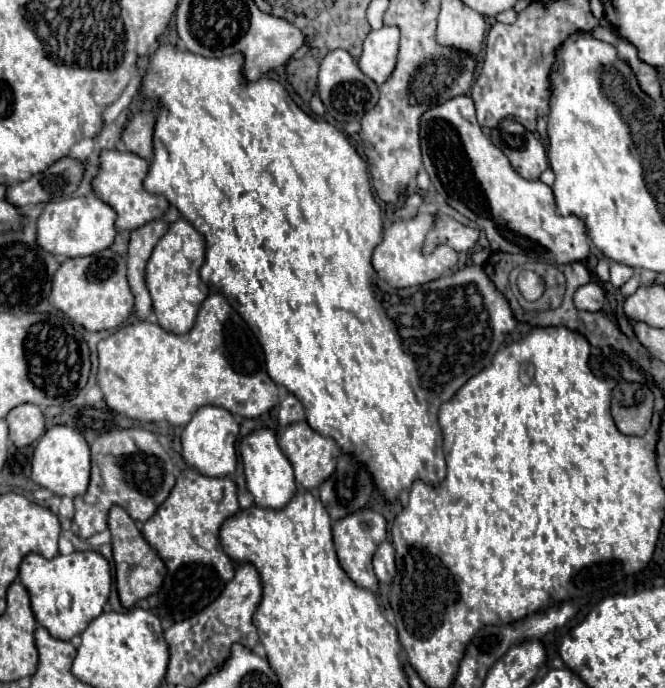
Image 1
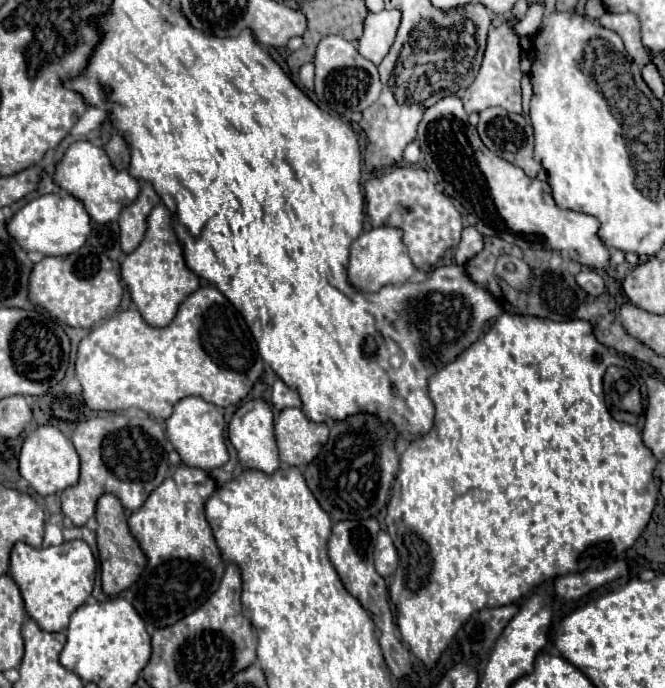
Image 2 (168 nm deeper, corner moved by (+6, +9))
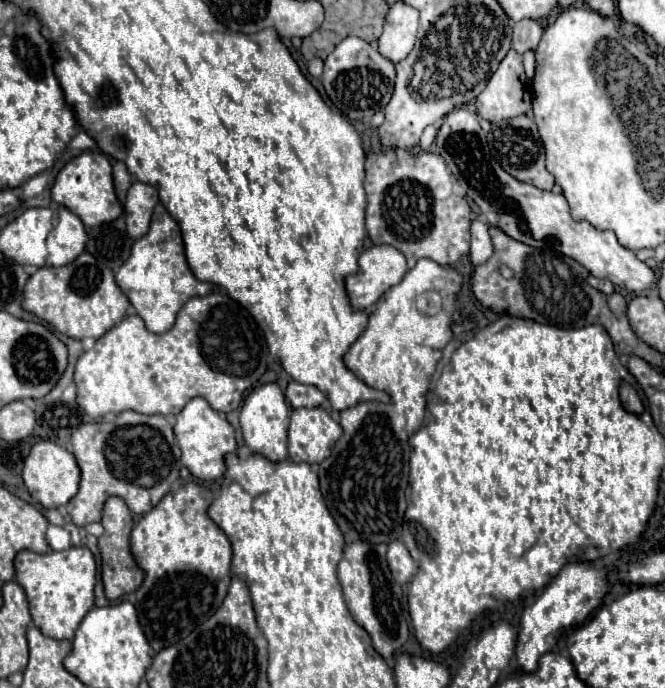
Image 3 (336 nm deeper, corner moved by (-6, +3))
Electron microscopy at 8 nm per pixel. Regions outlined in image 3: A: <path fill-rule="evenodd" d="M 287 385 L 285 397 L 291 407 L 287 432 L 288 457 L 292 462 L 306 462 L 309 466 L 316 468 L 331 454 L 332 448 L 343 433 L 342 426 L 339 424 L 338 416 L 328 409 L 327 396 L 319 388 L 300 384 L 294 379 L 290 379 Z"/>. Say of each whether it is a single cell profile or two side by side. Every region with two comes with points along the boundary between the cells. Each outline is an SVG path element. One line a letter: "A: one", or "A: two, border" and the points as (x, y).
A: two, border (326, 406), (316, 405), (314, 407), (296, 407), (291, 409)

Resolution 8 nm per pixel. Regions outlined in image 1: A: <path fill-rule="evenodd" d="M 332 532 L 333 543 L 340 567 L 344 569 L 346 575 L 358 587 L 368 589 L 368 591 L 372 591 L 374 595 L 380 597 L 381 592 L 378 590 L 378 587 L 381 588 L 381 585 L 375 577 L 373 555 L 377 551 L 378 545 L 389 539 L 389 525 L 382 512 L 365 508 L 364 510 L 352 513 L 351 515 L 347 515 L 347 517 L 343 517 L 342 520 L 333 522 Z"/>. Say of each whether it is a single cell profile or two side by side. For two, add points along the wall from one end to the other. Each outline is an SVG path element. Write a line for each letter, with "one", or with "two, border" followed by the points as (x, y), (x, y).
A: one

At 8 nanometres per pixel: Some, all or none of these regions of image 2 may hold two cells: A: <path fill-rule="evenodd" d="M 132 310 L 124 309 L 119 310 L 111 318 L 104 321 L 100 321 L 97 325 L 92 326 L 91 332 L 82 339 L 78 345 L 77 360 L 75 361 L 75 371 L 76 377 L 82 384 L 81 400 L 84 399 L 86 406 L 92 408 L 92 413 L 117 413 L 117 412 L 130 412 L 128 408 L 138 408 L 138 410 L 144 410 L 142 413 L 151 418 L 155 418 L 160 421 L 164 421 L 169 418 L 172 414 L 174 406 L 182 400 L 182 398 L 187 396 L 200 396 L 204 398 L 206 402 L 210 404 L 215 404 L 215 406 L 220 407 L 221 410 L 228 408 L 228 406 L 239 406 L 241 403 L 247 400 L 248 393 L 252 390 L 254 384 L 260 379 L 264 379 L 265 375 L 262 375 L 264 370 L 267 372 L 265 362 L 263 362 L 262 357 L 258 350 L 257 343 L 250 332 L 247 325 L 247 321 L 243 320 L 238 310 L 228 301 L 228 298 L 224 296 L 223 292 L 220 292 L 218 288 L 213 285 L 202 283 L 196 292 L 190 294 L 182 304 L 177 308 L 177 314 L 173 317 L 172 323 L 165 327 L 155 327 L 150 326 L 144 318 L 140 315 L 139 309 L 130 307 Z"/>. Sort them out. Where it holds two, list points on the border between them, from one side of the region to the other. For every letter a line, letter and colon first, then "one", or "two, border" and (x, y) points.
A: one

